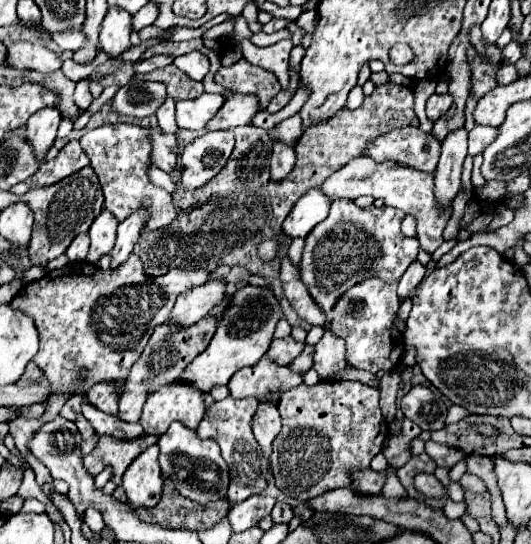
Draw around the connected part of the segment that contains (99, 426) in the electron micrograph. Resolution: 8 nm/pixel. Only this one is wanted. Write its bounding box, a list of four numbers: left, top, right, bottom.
[81,399,143,439]

